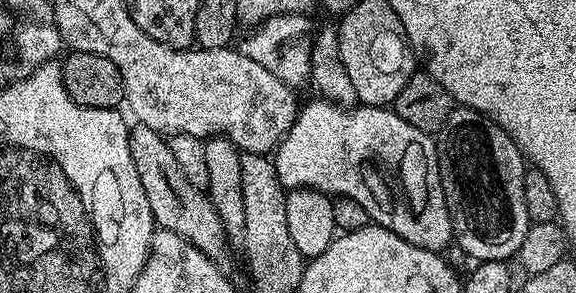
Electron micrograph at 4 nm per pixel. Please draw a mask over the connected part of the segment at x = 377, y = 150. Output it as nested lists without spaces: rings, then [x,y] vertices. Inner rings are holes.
[[[317,98],[311,104],[303,103],[298,110],[298,116],[294,119],[294,124],[287,130],[286,137],[279,142],[276,151],[273,153],[272,159],[278,177],[282,183],[283,188],[293,190],[295,188],[314,188],[317,192],[324,192],[334,198],[345,198],[347,200],[355,200],[360,204],[365,212],[370,216],[371,221],[375,225],[381,227],[388,227],[390,224],[390,174],[398,174],[398,152],[406,152],[410,148],[390,148],[390,111],[391,109],[386,106],[343,106],[341,104],[334,104],[331,100],[325,98]],[[362,160],[370,160],[370,165],[362,172]]]

